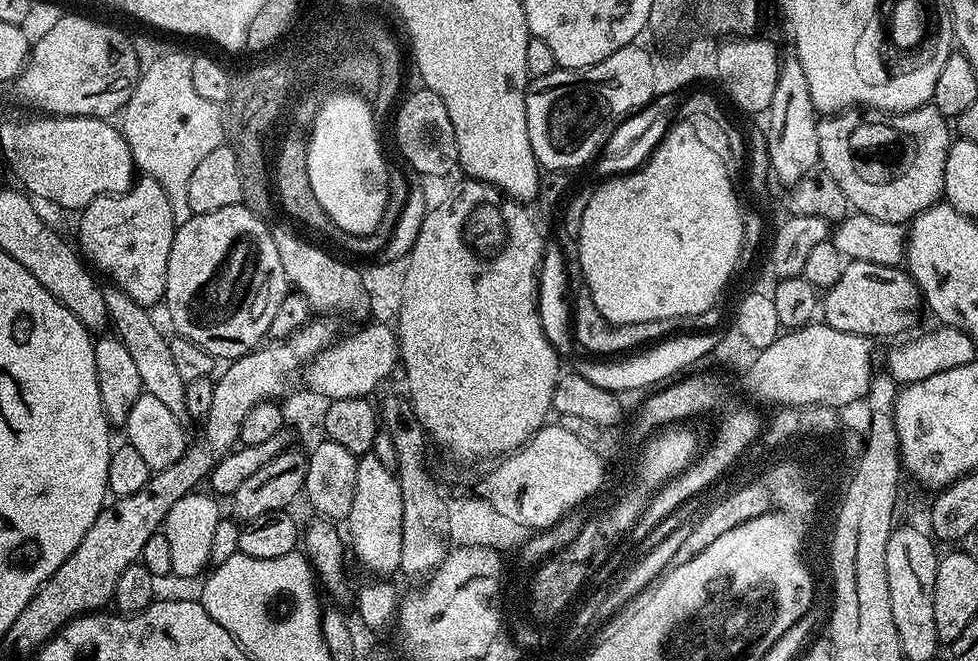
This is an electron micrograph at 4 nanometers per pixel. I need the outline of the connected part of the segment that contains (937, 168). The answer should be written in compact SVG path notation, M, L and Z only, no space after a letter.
M931 106L915 108L909 112L894 112L891 114L879 110L845 110L825 115L818 123L818 150L820 151L820 164L823 171L828 172L830 178L834 178L834 182L838 182L838 186L842 186L842 194L846 194L849 205L855 211L866 214L875 220L890 222L891 224L907 225L915 216L922 214L943 197L946 154L948 153L948 147L952 145L953 139L954 136L950 131L949 121L938 109Z

